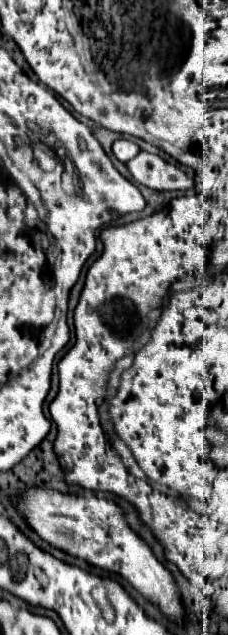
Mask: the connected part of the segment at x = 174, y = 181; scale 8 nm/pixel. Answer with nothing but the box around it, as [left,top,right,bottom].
[127,151,193,191]

